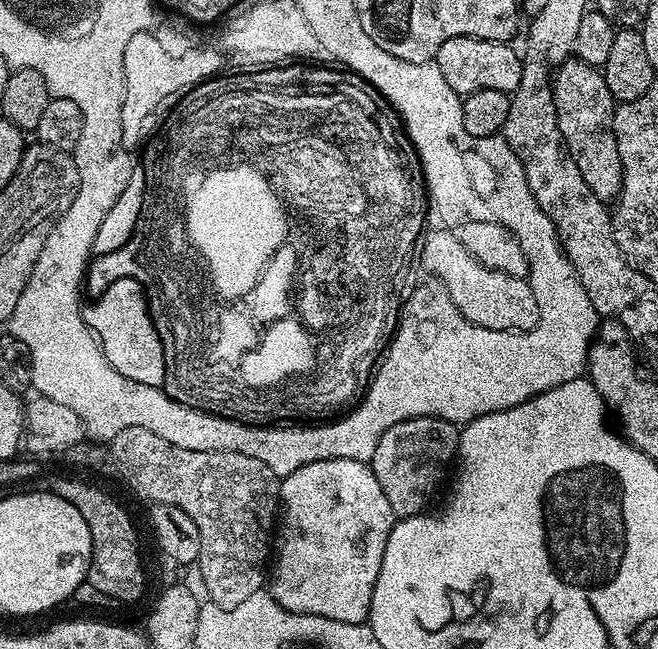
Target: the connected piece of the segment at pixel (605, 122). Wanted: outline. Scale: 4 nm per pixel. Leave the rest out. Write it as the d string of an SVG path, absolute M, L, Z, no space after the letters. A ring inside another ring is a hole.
M569 58L553 71L552 93L558 130L574 166L578 166L578 174L582 174L586 186L594 190L594 198L605 202L615 201L622 190L624 177L614 134L614 114L618 101L610 94L610 86L606 86L603 71L581 60Z

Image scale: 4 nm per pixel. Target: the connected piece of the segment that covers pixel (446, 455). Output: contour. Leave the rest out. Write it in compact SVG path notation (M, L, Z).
M419 416L418 418L406 419L404 422L395 423L394 426L390 426L389 430L386 430L380 435L378 445L376 445L374 454L372 455L371 460L368 462L369 467L372 470L372 473L378 481L378 486L382 489L382 494L386 497L386 502L390 504L391 512L393 517L397 519L404 519L410 516L421 515L427 508L426 504L429 502L432 494L435 492L438 482L443 478L451 460L455 459L459 449L459 427L450 423L446 419L440 419L437 416Z

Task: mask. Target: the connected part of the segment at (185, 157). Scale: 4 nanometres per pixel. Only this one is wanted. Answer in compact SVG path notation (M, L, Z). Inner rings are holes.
M269 66L238 76L240 80L217 76L220 84L205 80L208 88L197 85L200 92L196 92L196 97L200 96L200 100L196 100L196 104L188 104L188 108L180 108L180 112L168 120L164 132L160 132L156 140L143 145L144 157L139 157L138 164L142 172L144 168L144 197L140 200L140 213L136 216L132 237L121 248L95 257L96 273L87 277L86 292L92 298L99 296L114 274L129 276L140 283L148 295L152 321L158 330L158 338L162 338L162 350L166 354L163 391L187 408L197 408L199 412L209 412L249 426L331 422L347 413L350 406L367 392L374 369L396 334L409 287L412 259L417 259L418 241L425 231L426 185L423 169L418 167L409 145L400 144L402 124L395 111L390 110L383 99L366 94L360 77L346 74L346 68L305 66L298 70L298 66ZM295 276L296 328L264 328L287 314L288 291Z

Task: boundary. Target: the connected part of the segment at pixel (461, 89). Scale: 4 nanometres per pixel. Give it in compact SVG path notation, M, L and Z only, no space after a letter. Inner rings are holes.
M463 36L450 38L438 46L435 63L438 70L442 70L442 78L463 98L474 94L478 90L502 90L511 94L522 82L522 66L524 65L521 53L512 49L513 45L498 40L479 40Z

